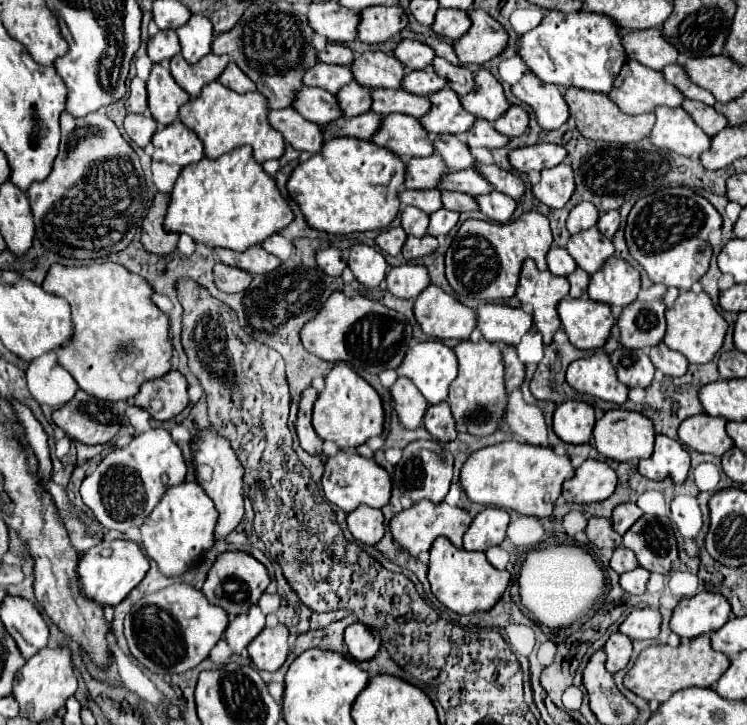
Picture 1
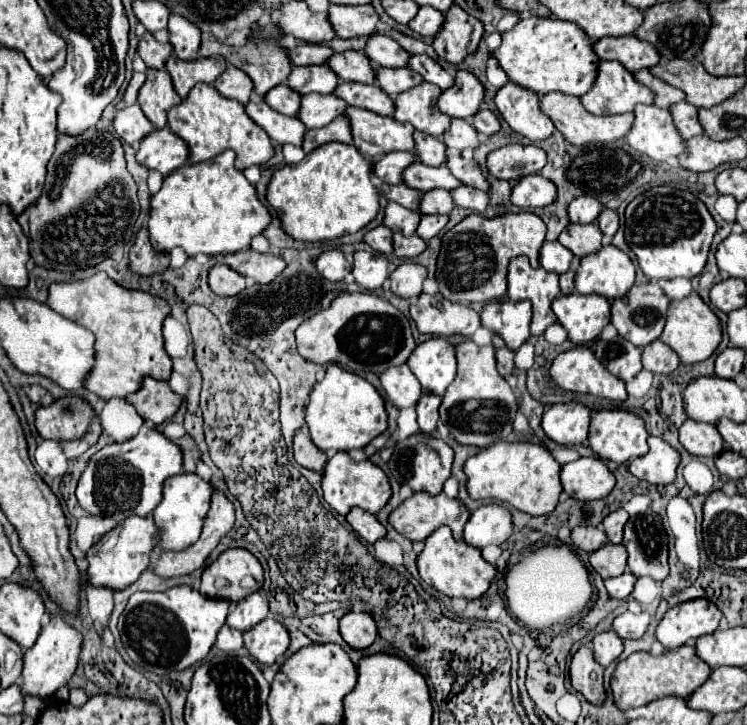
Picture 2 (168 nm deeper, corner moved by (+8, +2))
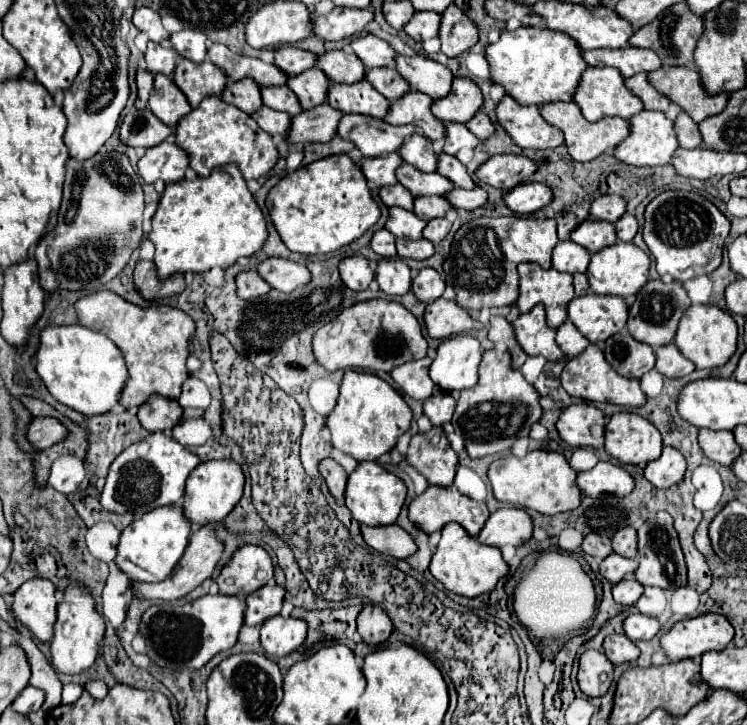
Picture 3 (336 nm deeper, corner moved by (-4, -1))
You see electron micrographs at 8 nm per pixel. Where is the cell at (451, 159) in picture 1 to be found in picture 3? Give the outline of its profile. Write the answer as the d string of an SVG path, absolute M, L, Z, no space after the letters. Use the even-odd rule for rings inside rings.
M420 133L410 135L410 139L400 147L400 157L404 163L414 165L422 173L432 173L436 171L436 153L430 141L424 141Z

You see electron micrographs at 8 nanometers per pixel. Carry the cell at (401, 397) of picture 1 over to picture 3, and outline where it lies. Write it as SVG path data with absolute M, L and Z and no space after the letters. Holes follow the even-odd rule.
M430 357L418 361L406 361L400 367L392 369L390 375L406 395L418 401L426 401L434 393L434 383L428 377L430 365L432 365Z

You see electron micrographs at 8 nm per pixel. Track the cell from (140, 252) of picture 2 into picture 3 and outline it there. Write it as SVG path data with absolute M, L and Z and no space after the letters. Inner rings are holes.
M138 261L134 269L134 287L136 291L148 299L162 299L172 297L184 291L184 277L178 273L176 277L170 277L168 281L158 281L156 277L156 265L152 261Z

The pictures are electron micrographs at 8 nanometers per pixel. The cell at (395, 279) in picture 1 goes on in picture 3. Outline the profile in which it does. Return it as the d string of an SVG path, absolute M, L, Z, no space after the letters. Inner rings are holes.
M422 269L412 281L412 293L424 303L436 301L444 293L444 289L446 283L436 269Z

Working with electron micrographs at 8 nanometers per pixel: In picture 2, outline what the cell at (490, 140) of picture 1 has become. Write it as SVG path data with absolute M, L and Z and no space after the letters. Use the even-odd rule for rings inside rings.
M452 118L452 126L448 132L444 132L442 140L448 148L458 148L458 150L480 146L480 134L476 132L476 128L468 120L460 118Z

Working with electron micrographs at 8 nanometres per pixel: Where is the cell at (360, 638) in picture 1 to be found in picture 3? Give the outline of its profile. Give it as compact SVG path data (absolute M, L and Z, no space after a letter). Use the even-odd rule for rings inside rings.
M364 605L358 615L358 633L368 645L384 643L392 633L392 621L378 605Z

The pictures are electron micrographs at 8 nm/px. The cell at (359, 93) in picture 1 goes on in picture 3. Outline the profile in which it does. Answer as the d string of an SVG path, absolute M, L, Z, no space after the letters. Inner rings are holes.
M328 103L316 109L302 111L292 117L286 141L288 143L328 143L336 135L336 125L340 121L340 111L332 109Z

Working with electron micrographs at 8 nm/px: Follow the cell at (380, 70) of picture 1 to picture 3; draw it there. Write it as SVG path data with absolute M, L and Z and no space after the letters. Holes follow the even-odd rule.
M326 51L318 57L316 67L324 71L324 75L334 83L356 83L364 79L364 65L360 65L360 59L348 51Z

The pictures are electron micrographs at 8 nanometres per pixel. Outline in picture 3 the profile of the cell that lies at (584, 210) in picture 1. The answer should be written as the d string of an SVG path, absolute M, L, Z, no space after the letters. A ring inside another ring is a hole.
M618 195L598 197L590 207L592 217L606 219L610 223L616 223L624 213L626 213L626 201L622 197L618 197Z

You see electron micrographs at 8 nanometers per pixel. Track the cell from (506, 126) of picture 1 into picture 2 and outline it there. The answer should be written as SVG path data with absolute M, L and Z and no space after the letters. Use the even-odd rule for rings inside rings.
M482 108L482 110L472 118L472 122L474 122L474 128L476 128L480 134L484 134L484 136L492 136L492 134L496 134L496 132L500 130L498 116L496 116L492 110L488 110L488 108Z

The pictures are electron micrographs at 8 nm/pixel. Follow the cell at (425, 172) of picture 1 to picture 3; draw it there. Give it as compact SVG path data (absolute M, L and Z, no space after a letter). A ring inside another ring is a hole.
M354 149L350 153L350 159L356 165L360 165L366 181L370 185L378 185L378 187L394 185L396 183L396 167L402 163L398 153L388 153L388 155L382 155L382 157L366 159L364 155L360 155L358 149Z

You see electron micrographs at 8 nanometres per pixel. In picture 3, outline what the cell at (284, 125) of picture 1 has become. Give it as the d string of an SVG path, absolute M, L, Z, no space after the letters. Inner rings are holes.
M260 107L256 113L252 113L252 119L260 125L260 129L270 133L272 137L278 137L278 135L284 137L284 129L288 129L290 115L282 111L272 111L268 107Z

